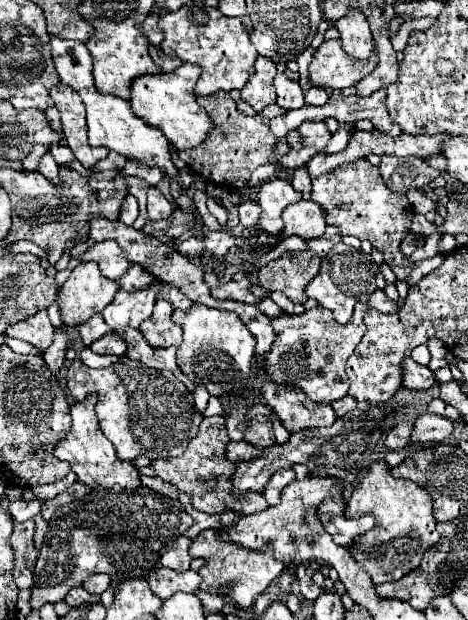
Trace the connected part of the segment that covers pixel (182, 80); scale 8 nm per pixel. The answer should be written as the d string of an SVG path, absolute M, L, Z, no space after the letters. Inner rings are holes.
M183 64L175 72L169 74L147 74L139 76L133 82L133 92L131 92L131 106L135 116L143 116L145 122L151 126L159 128L167 140L181 152L187 148L197 148L203 144L203 140L209 136L213 130L213 120L197 104L197 94L195 94L195 84L201 76L201 66L195 64Z

